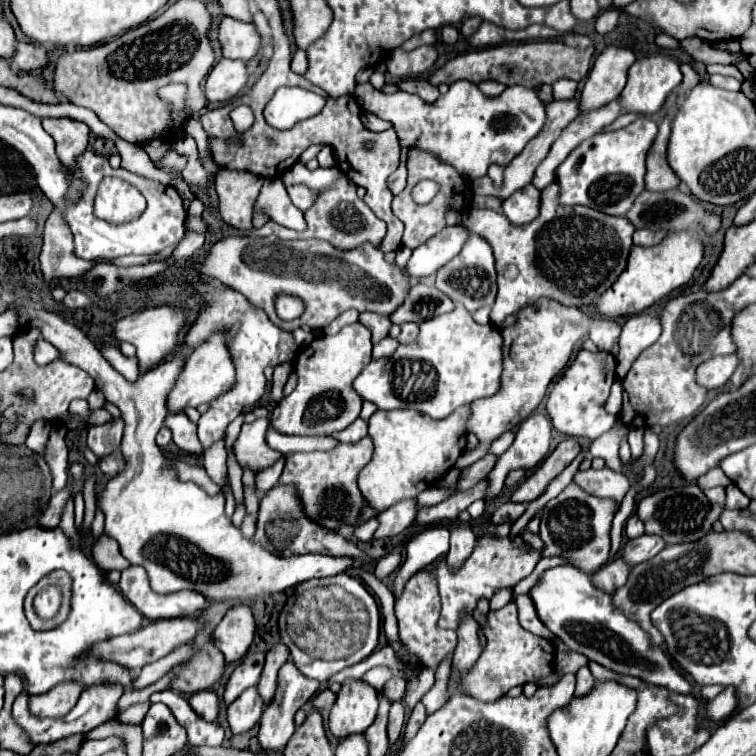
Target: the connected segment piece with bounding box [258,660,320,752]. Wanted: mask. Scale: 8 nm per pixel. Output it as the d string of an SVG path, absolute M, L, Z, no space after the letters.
M288 660L288 662L280 668L276 694L274 694L272 702L264 708L264 714L262 714L262 720L260 720L258 740L260 740L260 744L262 744L264 750L268 750L268 752L282 752L282 748L286 746L286 742L290 740L290 736L292 736L294 730L296 730L296 726L294 726L294 714L318 692L318 688L320 688L320 682L302 676L300 670L296 668L296 664L294 664L292 660Z

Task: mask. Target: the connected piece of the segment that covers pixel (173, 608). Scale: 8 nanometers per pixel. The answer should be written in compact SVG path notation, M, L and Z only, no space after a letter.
M128 566L122 570L118 588L124 598L128 598L150 620L194 616L208 606L208 600L198 592L182 590L174 594L156 594L148 584L148 576L142 566Z

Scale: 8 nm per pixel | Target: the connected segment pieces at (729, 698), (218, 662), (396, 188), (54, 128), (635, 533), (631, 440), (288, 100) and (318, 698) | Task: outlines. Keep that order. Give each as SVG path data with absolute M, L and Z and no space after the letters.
M728 686L714 700L710 700L708 706L706 706L708 716L710 716L712 722L720 722L720 720L728 718L736 708L738 708L738 694L736 694L734 686Z
M202 632L198 640L192 640L200 646L200 652L188 662L182 664L178 670L178 680L174 680L174 688L182 694L194 694L202 690L212 690L212 686L222 678L226 660L218 648L214 648L210 642L210 632Z
M403 148L400 154L400 168L390 176L390 180L388 180L388 186L390 186L390 190L392 190L392 194L396 196L396 194L400 194L404 188L406 188L407 184L407 155L408 149Z
M42 118L42 128L56 140L56 152L62 164L72 164L78 152L84 152L90 138L90 128L72 118Z
M636 514L630 516L628 522L626 522L626 536L628 538L638 538L642 534L644 534L644 522Z
M632 428L630 434L628 434L628 444L630 444L630 448L632 448L632 458L634 458L634 460L642 456L642 450L644 450L642 436L644 436L644 430L642 430L642 428Z
M280 87L264 108L264 118L278 130L288 130L294 124L316 116L324 106L324 98L300 88Z
M322 690L322 692L318 692L318 694L312 698L312 706L314 706L316 710L330 708L330 706L334 704L334 700L336 700L336 694L334 694L332 690Z

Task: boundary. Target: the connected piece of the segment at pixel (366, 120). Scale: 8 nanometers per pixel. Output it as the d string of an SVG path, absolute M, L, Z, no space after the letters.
M366 111L362 112L361 120L363 124L373 132L382 132L386 130L386 128L393 127L393 125L390 122L382 120L377 116L374 116L374 114Z

